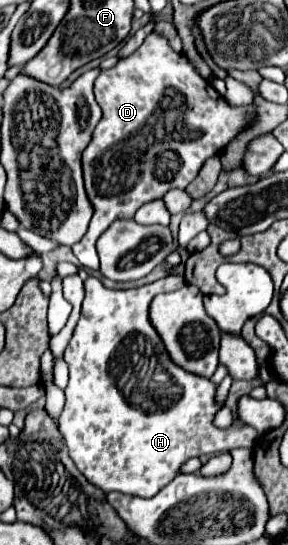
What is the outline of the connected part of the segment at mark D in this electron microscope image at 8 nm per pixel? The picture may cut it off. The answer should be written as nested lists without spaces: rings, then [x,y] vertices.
[[[156,31],[132,55],[120,59],[112,69],[104,69],[96,79],[94,93],[104,115],[82,155],[94,217],[86,235],[72,247],[80,265],[88,269],[98,269],[96,239],[112,221],[134,217],[140,205],[164,197],[174,187],[186,189],[204,161],[220,155],[238,133],[246,131],[256,113],[256,105],[230,105],[200,77],[188,57],[176,53]]]

